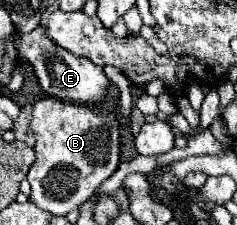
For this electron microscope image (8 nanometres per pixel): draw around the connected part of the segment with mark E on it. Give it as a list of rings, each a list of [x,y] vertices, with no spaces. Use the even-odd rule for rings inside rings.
[[[36,27],[36,31],[30,31],[28,35],[18,33],[16,35],[16,51],[18,57],[24,57],[32,63],[36,77],[40,81],[40,87],[60,99],[60,101],[72,101],[72,103],[82,103],[82,105],[94,105],[102,103],[108,95],[108,83],[110,79],[104,75],[100,65],[94,65],[92,61],[84,57],[74,57],[66,49],[60,49],[58,45],[52,45],[48,37],[44,37],[42,27]]]

